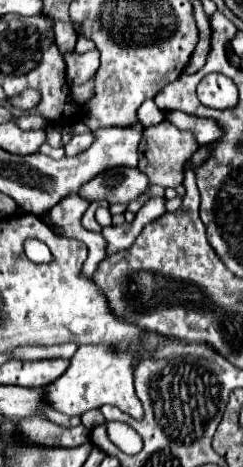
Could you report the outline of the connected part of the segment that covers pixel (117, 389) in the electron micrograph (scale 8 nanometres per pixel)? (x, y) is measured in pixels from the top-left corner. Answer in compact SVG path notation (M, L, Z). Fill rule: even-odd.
M81 345L77 353L71 357L67 371L45 387L43 403L69 417L81 417L89 409L115 405L123 413L141 421L145 415L143 405L133 391L133 357L137 351L139 347L131 347L127 353L121 353L117 349L107 349L103 345L95 345L95 347Z

